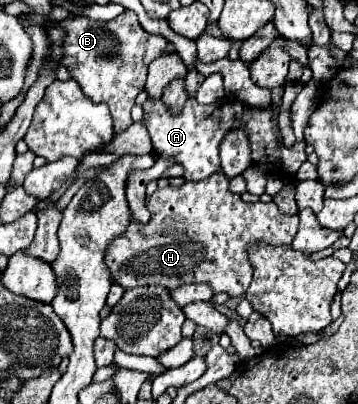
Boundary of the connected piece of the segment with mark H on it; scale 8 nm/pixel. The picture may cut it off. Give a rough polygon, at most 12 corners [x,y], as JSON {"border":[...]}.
{"border":[[224,173],[146,197],[106,247],[124,289],[208,283],[240,297],[244,247],[290,245],[298,215],[244,203]]}

